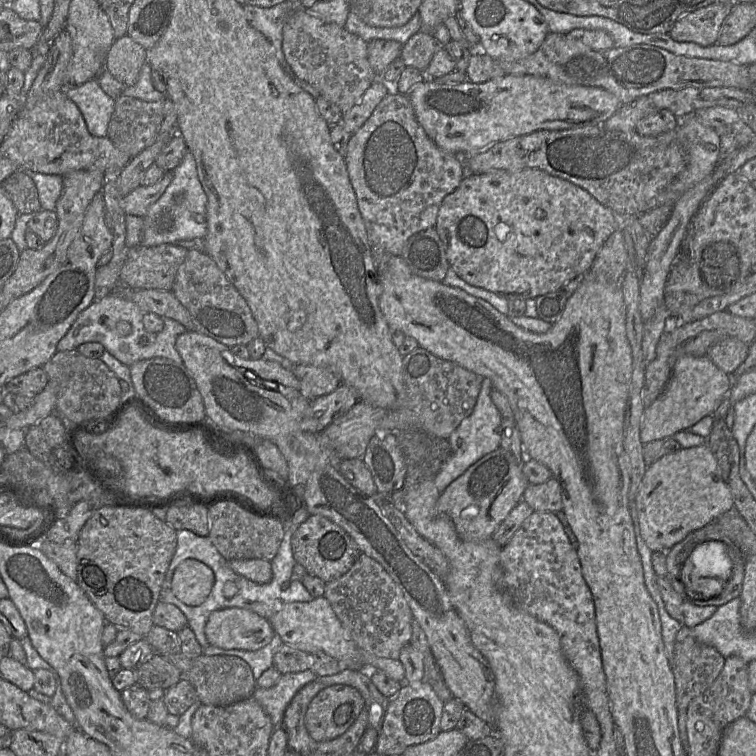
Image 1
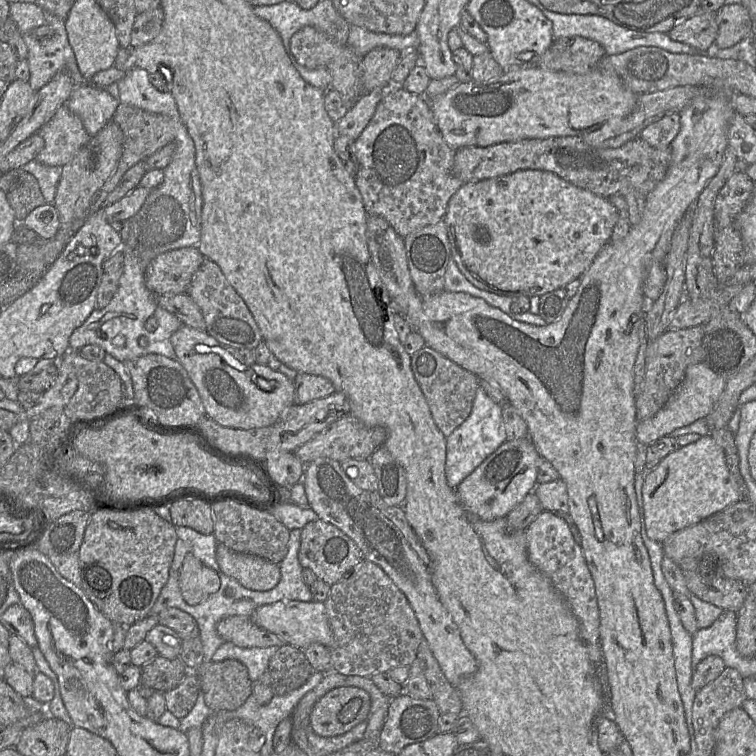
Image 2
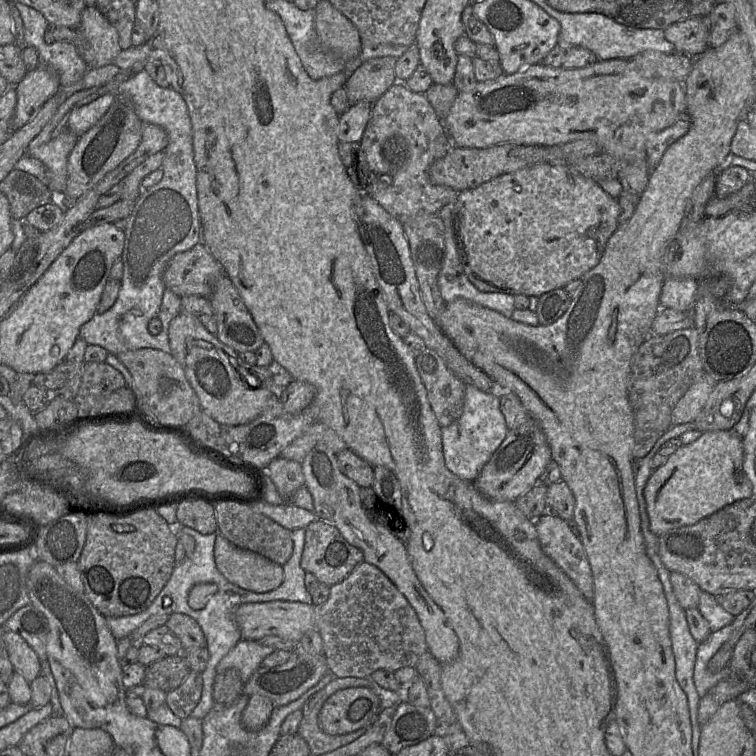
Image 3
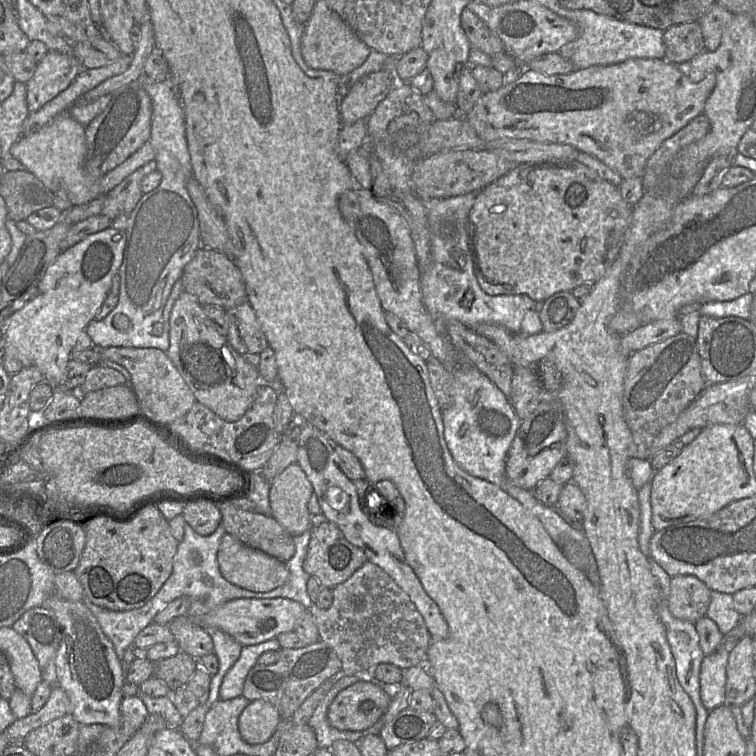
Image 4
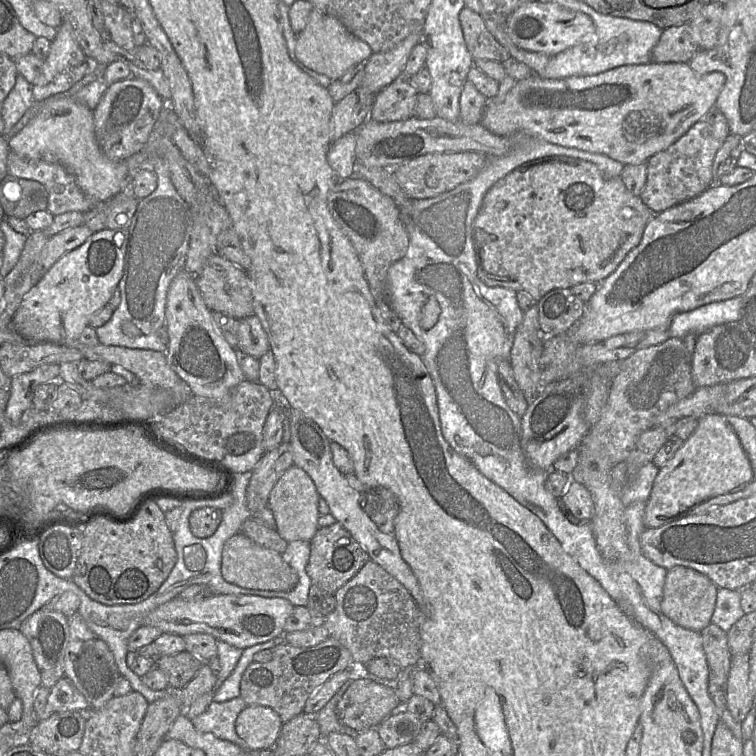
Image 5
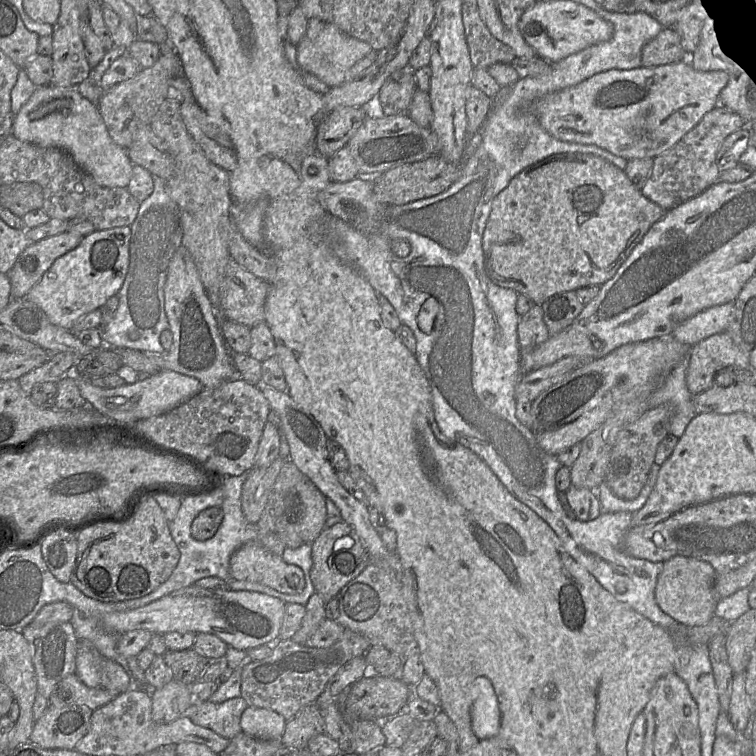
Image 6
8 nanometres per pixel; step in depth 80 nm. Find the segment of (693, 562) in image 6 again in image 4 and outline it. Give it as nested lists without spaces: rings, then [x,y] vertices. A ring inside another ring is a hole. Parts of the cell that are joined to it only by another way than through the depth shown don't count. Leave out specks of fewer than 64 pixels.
[[[692,575],[671,577],[667,605],[674,617],[695,623],[706,616],[710,601],[711,590],[697,577]]]

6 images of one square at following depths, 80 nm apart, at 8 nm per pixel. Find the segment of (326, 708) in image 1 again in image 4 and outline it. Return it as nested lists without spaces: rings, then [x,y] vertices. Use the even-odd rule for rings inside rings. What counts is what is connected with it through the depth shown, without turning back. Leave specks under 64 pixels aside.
[[[359,680],[337,694],[328,708],[328,721],[341,731],[365,732],[386,712],[391,699],[378,685]]]

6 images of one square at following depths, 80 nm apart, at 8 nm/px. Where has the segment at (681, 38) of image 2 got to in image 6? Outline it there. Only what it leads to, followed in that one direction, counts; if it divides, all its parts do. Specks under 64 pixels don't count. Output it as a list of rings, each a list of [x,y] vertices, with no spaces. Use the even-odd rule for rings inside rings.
[[[664,28],[642,48],[643,67],[657,67],[688,59],[681,37],[675,28]]]

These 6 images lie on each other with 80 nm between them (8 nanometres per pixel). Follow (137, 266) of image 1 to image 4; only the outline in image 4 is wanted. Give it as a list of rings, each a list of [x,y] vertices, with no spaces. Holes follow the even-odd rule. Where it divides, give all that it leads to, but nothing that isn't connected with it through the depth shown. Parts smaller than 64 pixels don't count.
[[[199,248],[184,267],[180,281],[183,290],[193,295],[201,305],[211,304],[226,310],[247,301],[243,278],[233,258],[212,249]]]

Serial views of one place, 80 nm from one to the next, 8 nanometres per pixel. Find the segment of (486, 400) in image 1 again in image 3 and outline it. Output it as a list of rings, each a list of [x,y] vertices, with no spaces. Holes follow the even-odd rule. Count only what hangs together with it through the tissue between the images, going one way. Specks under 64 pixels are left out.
[[[466,385],[460,417],[451,425],[442,427],[441,432],[446,468],[463,480],[474,481],[508,433],[499,393],[483,392]]]

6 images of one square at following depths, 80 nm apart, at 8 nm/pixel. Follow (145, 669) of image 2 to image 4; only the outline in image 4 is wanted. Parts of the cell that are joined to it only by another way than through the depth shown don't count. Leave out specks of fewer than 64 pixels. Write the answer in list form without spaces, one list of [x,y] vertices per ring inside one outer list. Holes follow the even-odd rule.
[[[180,651],[176,655],[154,663],[153,676],[161,680],[171,692],[184,686],[198,667],[197,659]]]

